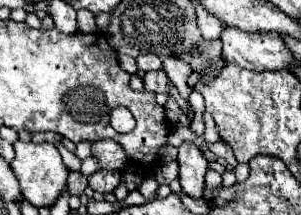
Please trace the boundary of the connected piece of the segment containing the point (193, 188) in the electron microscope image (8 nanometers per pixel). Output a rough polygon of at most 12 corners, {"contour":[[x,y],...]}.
{"contour":[[192,143],[178,149],[182,191],[200,199],[208,161]]}

